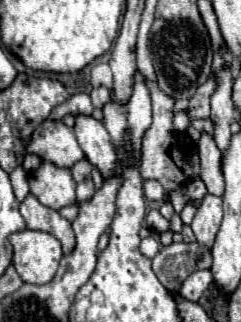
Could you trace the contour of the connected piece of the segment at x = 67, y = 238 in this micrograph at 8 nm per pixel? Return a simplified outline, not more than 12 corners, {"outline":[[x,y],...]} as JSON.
{"outline":[[29,194],[21,216],[29,230],[57,236],[63,254],[75,244],[73,228],[57,210]]}

